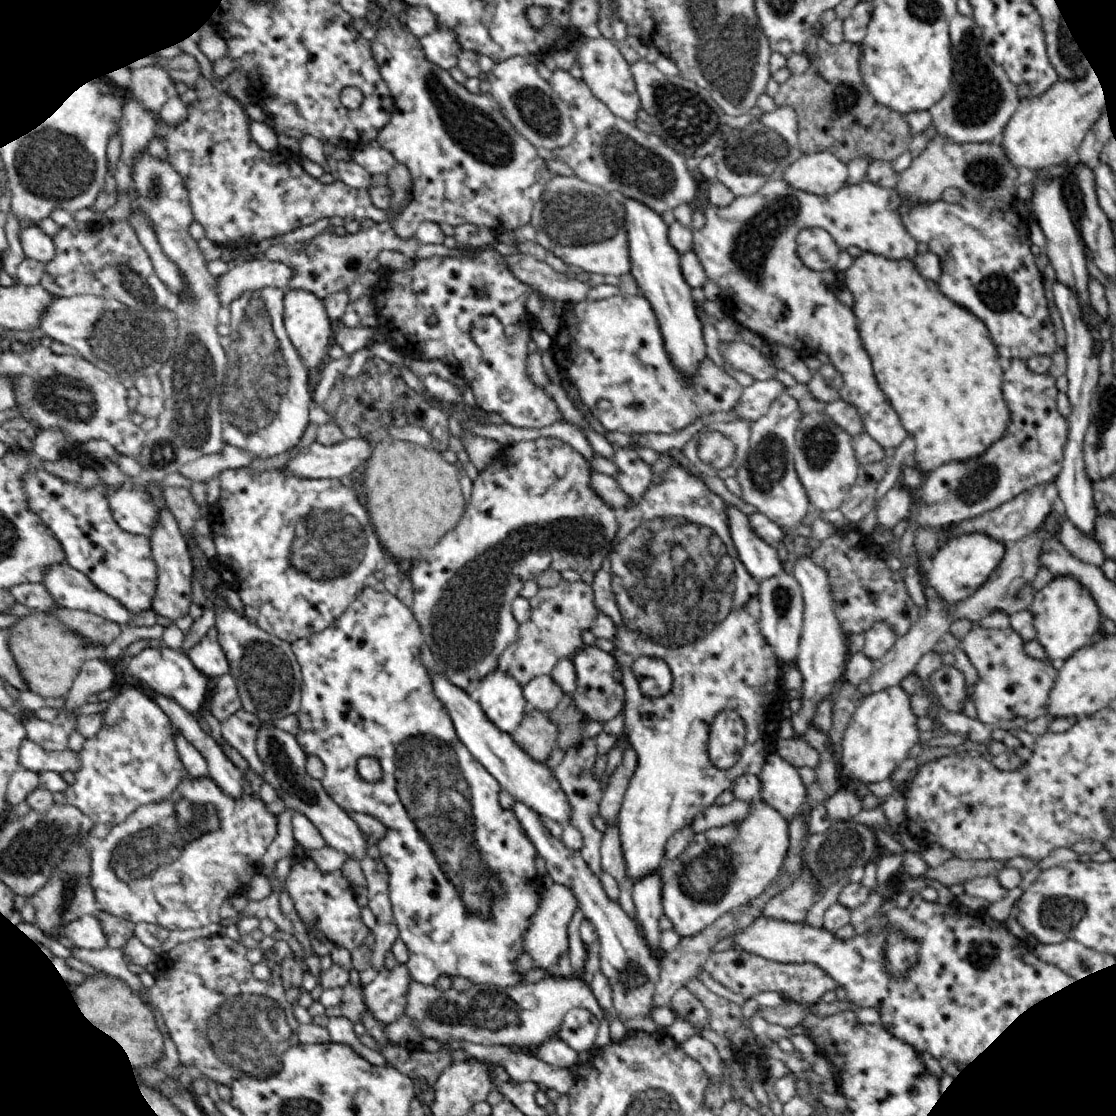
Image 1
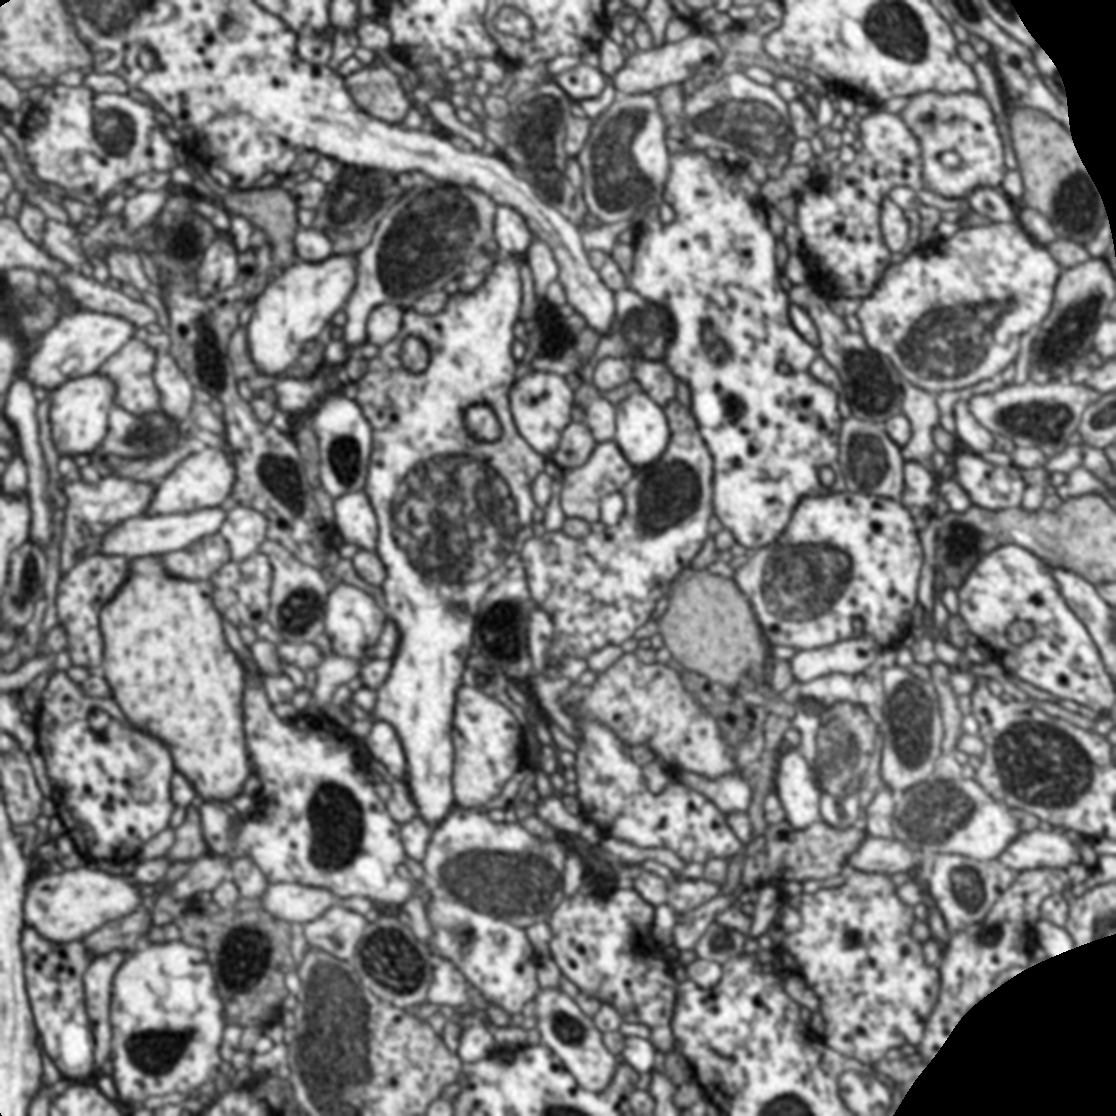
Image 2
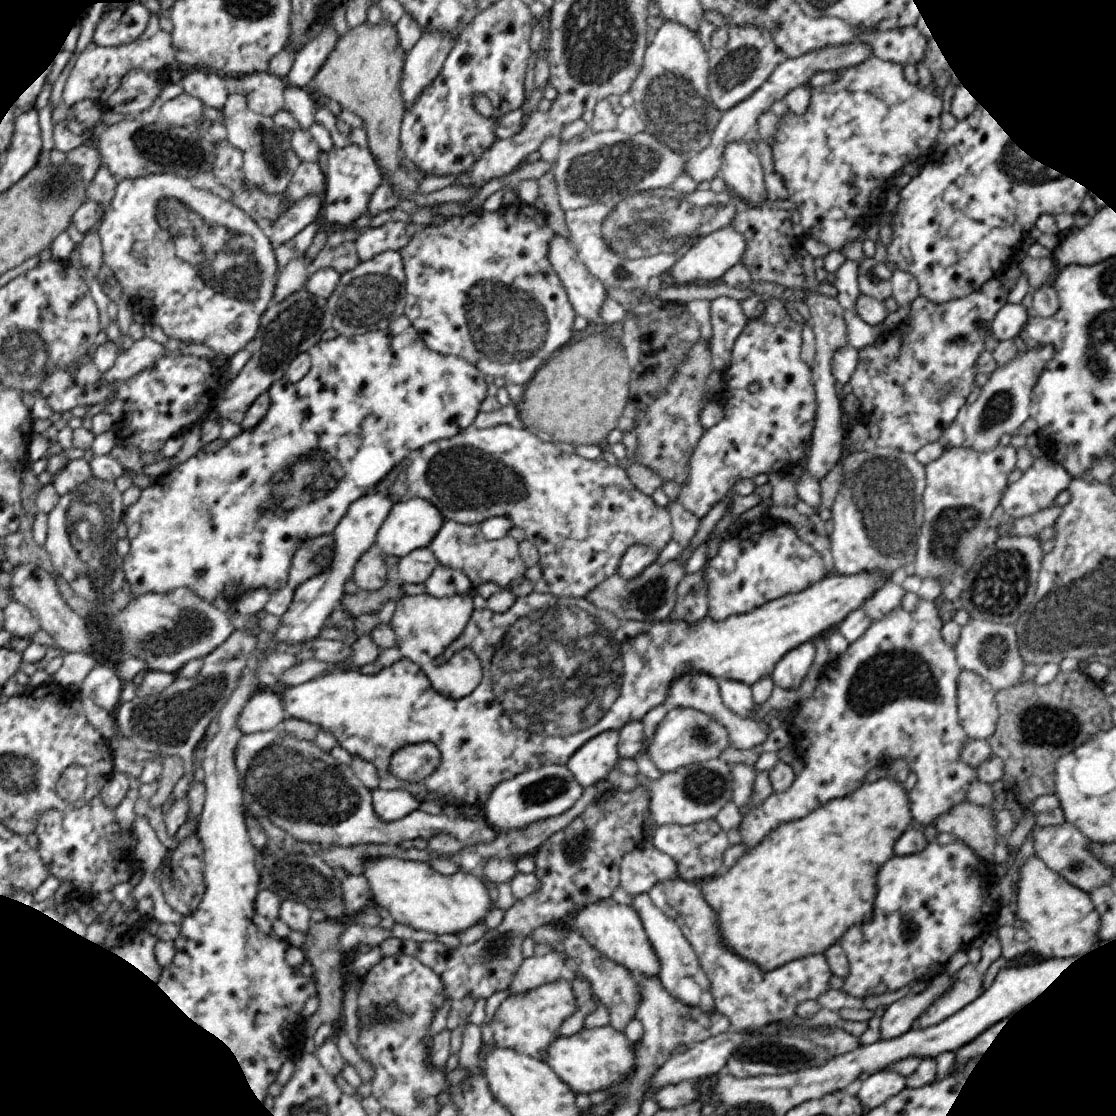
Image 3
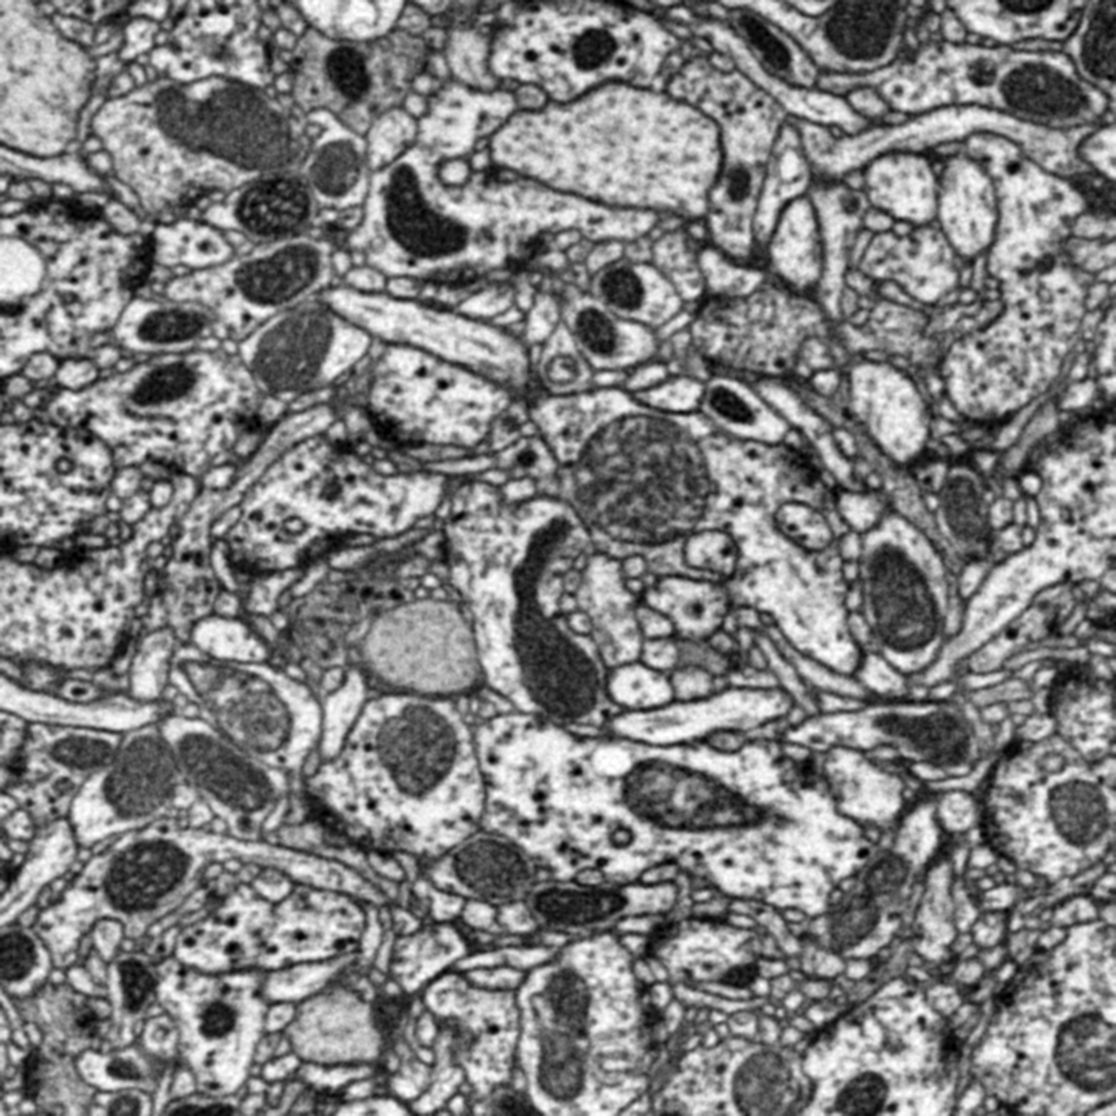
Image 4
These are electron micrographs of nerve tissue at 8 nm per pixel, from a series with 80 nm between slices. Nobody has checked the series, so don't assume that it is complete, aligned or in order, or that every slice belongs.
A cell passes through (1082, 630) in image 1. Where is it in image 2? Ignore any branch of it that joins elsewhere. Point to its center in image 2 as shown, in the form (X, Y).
(79, 407)

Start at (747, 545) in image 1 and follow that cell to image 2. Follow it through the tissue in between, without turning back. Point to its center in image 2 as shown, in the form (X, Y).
(356, 518)

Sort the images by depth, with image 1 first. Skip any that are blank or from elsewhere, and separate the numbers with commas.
1, 4, 3, 2

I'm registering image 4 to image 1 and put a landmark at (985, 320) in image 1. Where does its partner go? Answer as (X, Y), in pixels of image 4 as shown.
(608, 72)

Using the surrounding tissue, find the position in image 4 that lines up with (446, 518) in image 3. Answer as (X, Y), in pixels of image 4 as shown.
(604, 668)

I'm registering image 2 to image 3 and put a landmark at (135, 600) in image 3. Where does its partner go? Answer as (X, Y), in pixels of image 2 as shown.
(657, 144)

